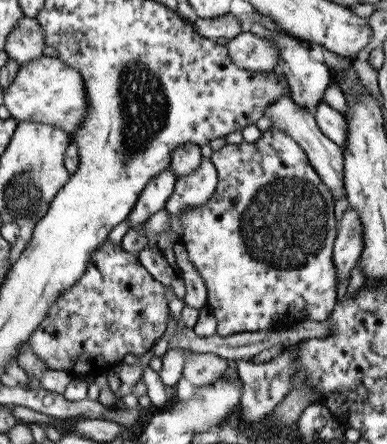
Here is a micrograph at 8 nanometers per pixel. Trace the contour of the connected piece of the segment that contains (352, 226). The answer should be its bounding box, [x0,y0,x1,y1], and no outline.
[332,207,364,284]

